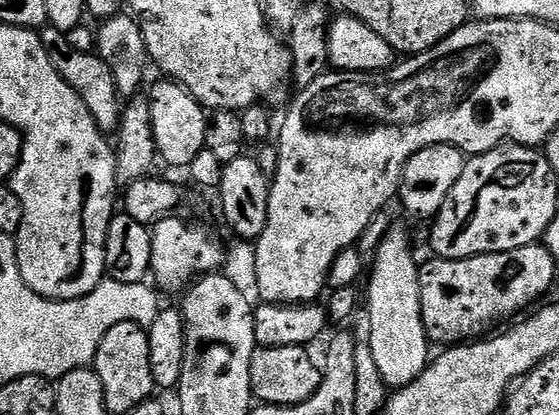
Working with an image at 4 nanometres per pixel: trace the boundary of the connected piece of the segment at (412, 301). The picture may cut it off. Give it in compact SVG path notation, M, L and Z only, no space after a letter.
M392 226L370 264L367 295L365 291L367 323L371 326L371 336L365 339L365 343L371 348L381 377L391 389L412 383L429 362L429 340L421 313L419 269L420 264L415 263L415 255L411 252L410 237L401 228Z

